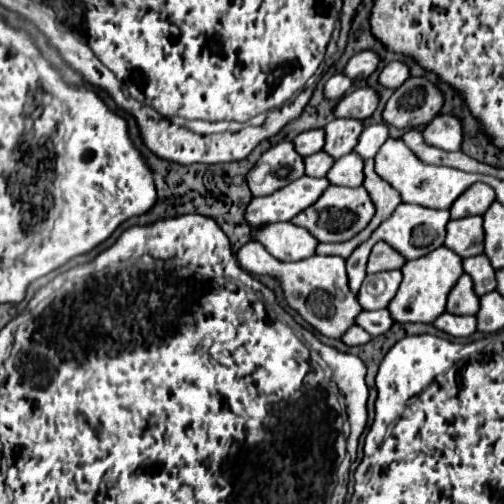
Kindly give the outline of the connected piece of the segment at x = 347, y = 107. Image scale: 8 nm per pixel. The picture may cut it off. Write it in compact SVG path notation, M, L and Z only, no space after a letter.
M364 86L348 92L334 108L334 118L356 118L366 120L378 106L378 94L374 88Z

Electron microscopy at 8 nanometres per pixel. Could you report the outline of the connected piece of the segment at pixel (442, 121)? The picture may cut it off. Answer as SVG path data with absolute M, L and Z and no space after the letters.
M438 114L424 130L422 130L424 142L430 146L436 146L440 150L456 152L462 144L462 126L454 116Z

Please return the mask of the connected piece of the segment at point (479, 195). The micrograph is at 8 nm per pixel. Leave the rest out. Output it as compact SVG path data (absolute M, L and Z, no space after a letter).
M484 182L472 184L468 190L460 194L460 200L456 200L450 208L450 218L466 218L466 216L482 216L490 204L494 202L494 192Z

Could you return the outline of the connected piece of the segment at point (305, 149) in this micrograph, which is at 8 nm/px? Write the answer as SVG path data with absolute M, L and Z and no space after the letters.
M308 130L308 132L302 132L298 134L294 140L292 140L296 152L300 156L310 156L314 152L320 152L322 146L324 146L324 132L322 130Z

